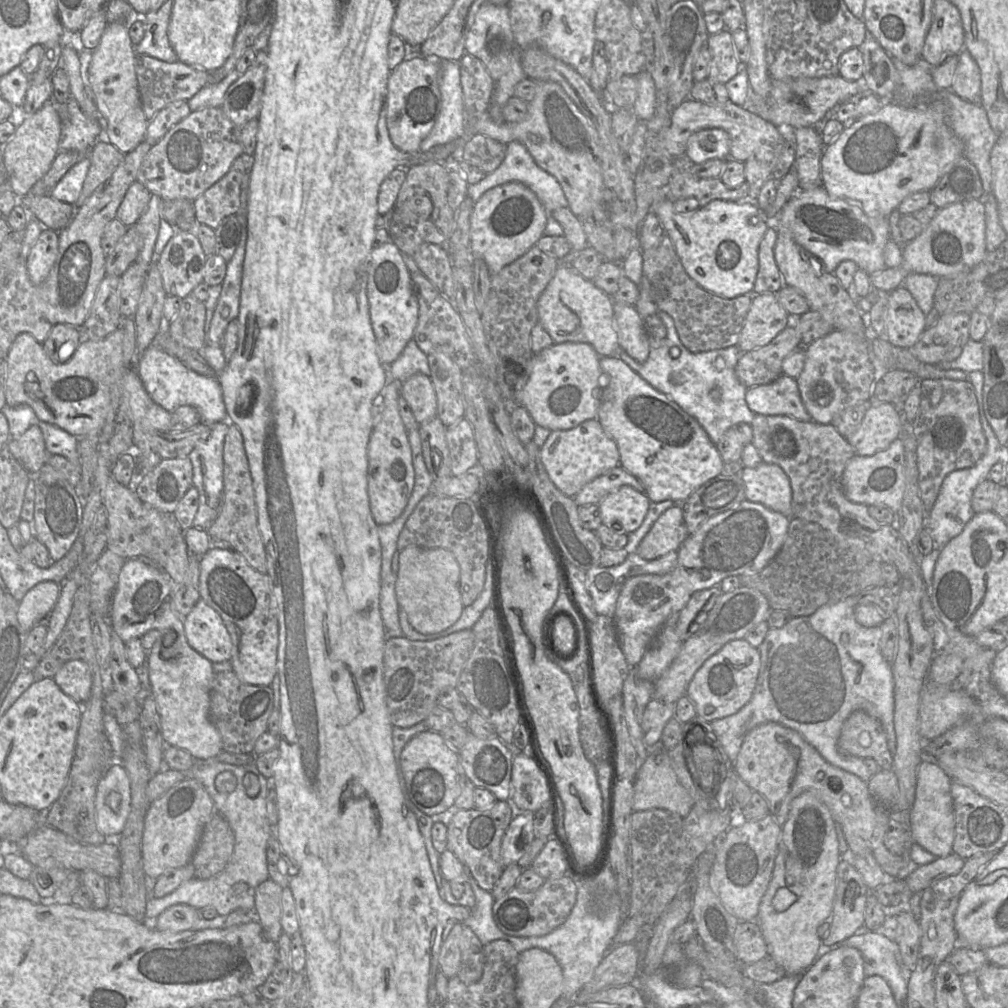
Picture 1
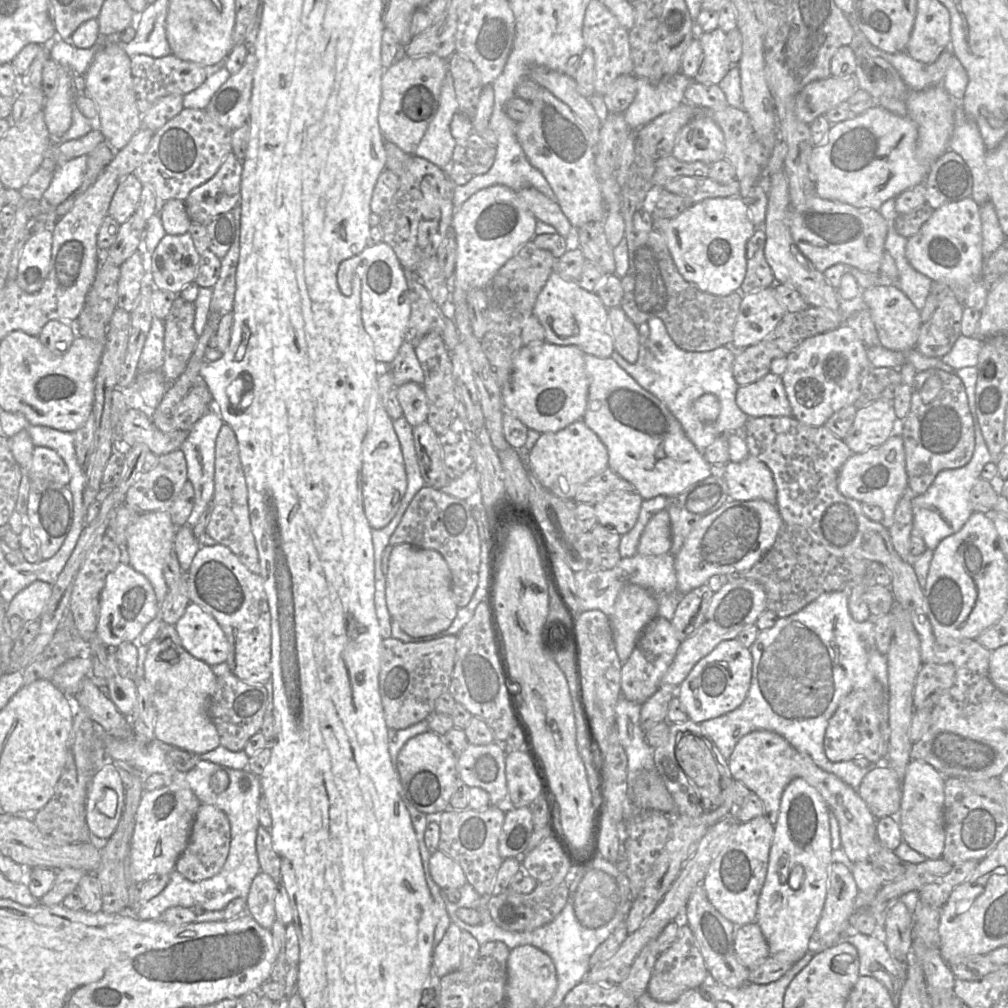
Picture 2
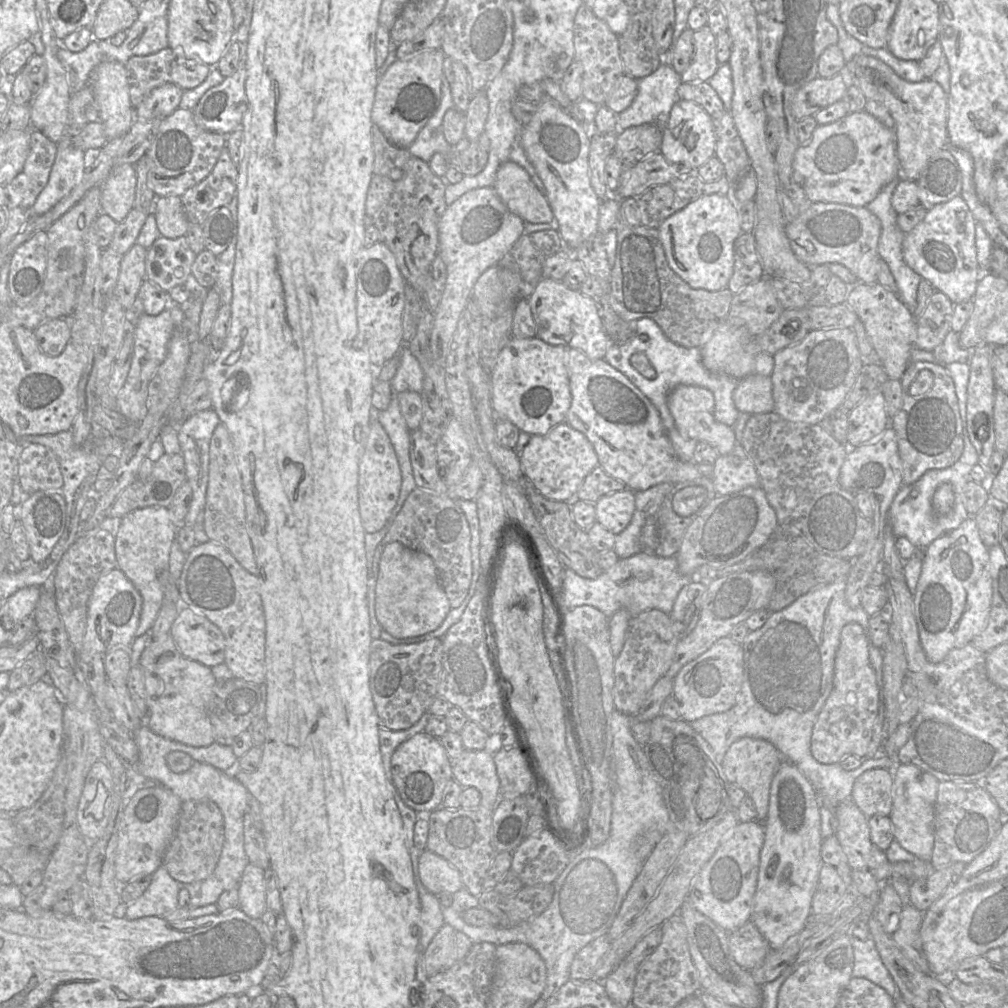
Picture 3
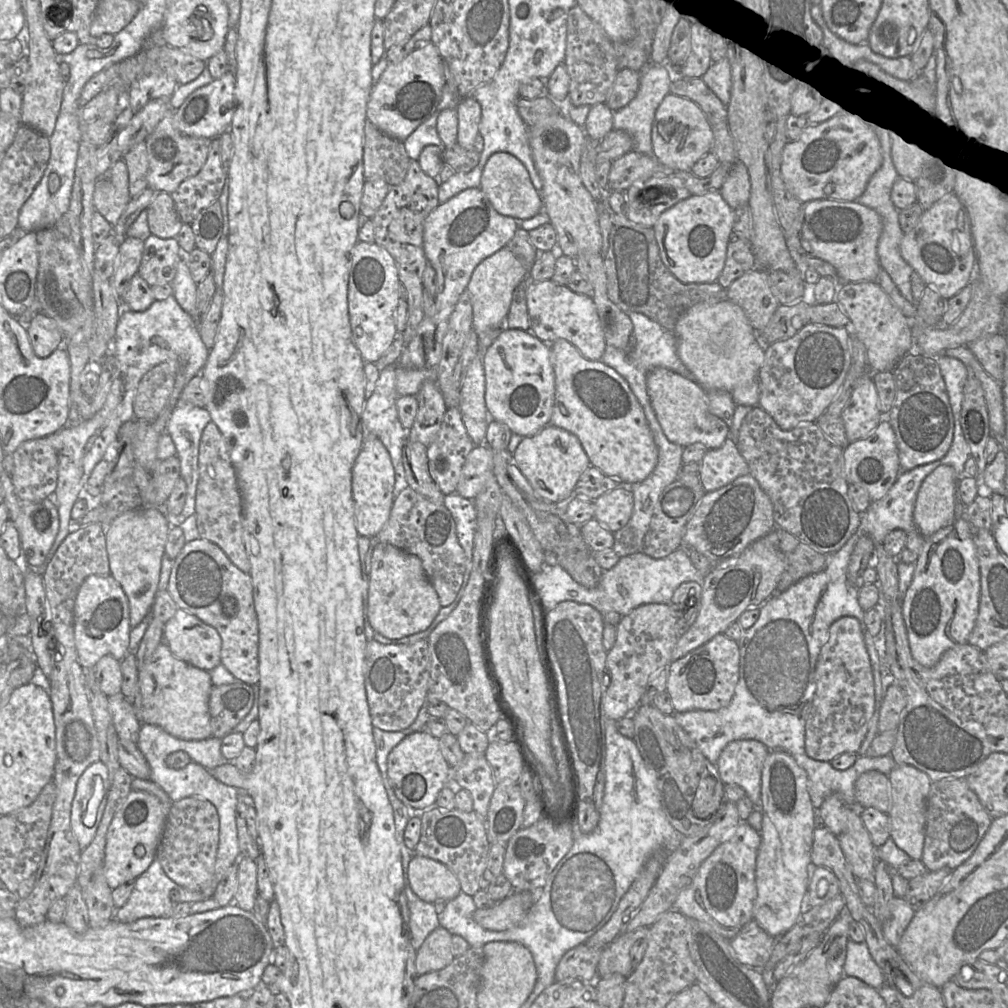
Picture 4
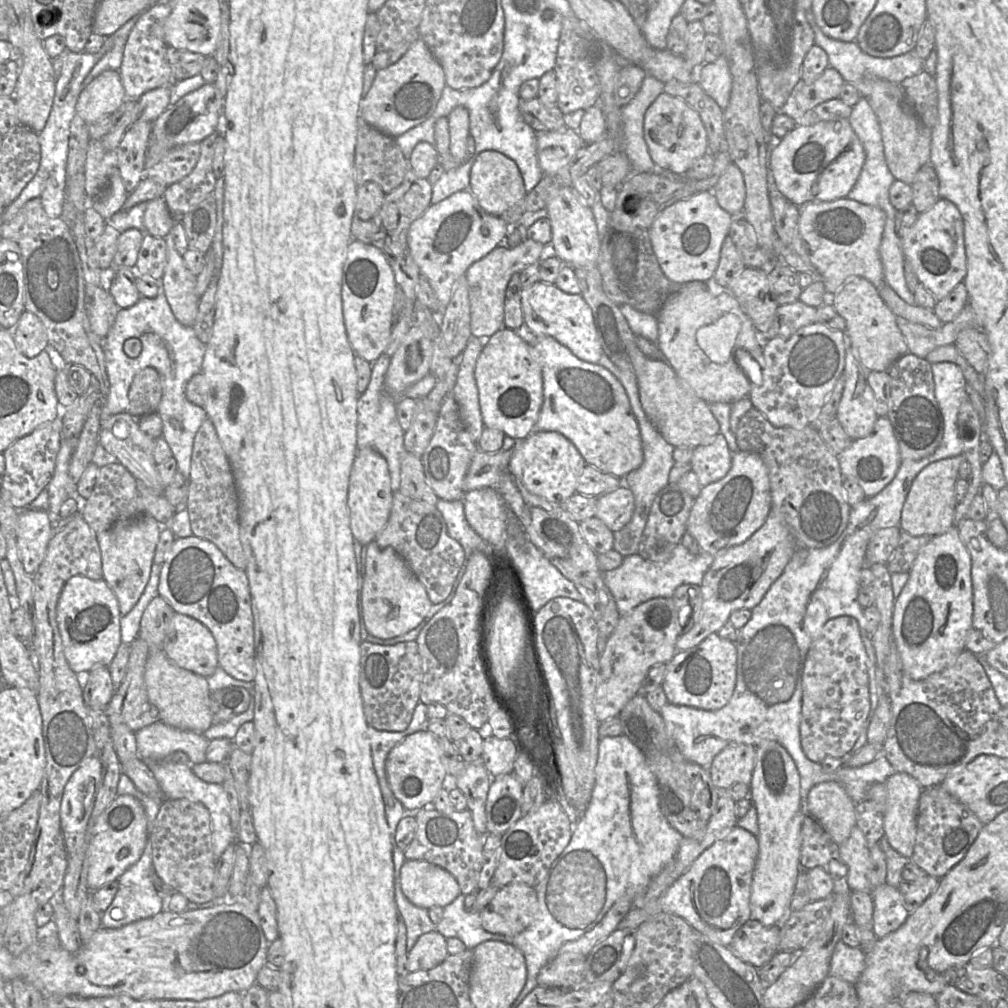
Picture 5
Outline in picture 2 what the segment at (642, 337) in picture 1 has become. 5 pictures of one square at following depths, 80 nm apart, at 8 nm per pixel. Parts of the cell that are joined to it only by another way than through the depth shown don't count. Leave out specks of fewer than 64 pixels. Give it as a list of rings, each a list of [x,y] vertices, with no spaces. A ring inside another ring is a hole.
[[[619,306],[607,309],[614,350],[628,362],[635,363],[638,360],[640,349],[637,325],[628,318]]]

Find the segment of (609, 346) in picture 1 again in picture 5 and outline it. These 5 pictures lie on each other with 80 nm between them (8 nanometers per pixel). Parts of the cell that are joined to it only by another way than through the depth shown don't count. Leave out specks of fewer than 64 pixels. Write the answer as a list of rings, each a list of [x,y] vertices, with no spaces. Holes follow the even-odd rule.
[[[537,281],[522,290],[521,306],[524,325],[536,336],[549,336],[567,347],[582,361],[596,364],[602,356],[602,348],[593,320],[591,308],[581,294],[568,294],[554,284]]]

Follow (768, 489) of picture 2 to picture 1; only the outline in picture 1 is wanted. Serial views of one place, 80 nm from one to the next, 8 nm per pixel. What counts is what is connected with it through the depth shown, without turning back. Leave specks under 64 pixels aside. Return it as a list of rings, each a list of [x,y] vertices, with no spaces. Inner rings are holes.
[[[762,462],[754,468],[744,467],[740,476],[747,501],[793,518],[790,480],[778,465]]]

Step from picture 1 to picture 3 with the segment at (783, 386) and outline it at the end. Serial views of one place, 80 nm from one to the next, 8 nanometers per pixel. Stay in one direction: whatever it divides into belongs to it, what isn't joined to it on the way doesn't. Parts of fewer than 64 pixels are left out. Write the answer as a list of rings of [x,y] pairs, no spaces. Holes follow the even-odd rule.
[[[752,374],[738,381],[733,401],[739,412],[753,414],[774,412],[770,376]]]

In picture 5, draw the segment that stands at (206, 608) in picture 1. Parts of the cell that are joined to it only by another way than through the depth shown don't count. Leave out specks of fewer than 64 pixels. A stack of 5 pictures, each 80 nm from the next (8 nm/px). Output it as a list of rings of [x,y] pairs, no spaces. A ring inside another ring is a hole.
[[[174,614],[163,651],[177,666],[206,678],[219,667],[213,634],[201,622],[187,615]]]

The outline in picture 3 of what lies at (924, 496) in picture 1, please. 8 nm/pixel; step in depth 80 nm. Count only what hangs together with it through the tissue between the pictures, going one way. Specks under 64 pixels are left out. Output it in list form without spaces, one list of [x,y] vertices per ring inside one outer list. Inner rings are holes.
[[[910,360],[900,383],[903,405],[890,418],[890,426],[897,435],[903,466],[903,485],[910,485],[927,471],[950,467],[959,460],[964,449],[964,427],[954,381],[943,364]]]

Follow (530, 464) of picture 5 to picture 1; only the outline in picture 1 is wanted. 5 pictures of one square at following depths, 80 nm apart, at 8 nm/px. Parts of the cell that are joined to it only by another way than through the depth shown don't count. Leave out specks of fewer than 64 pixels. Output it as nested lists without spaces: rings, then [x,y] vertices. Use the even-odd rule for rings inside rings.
[[[596,418],[568,430],[552,431],[540,447],[540,457],[551,481],[569,497],[574,497],[584,485],[596,477],[620,466],[617,445]]]

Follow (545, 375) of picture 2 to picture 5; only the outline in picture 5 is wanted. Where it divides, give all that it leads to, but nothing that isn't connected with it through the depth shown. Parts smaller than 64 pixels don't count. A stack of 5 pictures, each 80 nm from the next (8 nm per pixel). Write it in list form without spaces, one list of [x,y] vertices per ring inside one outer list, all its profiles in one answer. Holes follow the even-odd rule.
[[[503,328],[488,338],[475,365],[475,380],[484,427],[500,430],[515,440],[533,433],[543,403],[542,367],[538,353],[515,330]]]

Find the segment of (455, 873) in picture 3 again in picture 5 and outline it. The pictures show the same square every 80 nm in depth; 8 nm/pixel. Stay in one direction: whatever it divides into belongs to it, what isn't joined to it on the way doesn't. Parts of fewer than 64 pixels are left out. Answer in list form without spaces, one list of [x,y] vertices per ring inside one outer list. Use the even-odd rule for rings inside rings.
[[[406,860],[398,880],[404,896],[415,906],[427,910],[434,906],[444,908],[461,892],[451,873],[424,860]]]

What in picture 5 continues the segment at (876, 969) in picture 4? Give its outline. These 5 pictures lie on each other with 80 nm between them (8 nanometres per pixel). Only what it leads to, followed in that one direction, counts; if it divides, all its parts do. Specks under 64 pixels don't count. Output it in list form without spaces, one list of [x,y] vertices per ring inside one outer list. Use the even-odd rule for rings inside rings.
[[[839,941],[830,960],[829,975],[855,984],[865,969],[865,955],[863,948],[852,948]]]

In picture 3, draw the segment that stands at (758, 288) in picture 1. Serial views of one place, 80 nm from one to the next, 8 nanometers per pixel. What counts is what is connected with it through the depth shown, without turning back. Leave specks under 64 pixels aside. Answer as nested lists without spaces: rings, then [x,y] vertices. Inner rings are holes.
[[[742,233],[734,242],[734,269],[727,289],[734,294],[765,277],[753,233]]]

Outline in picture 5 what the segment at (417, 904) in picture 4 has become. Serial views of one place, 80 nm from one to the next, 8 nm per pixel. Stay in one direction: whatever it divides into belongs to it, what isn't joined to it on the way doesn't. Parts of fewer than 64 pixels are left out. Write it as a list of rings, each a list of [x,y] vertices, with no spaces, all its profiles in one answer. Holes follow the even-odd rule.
[[[395,879],[395,904],[406,927],[409,951],[421,935],[435,931],[437,925],[430,920],[427,909],[415,906],[404,896],[398,879]]]

